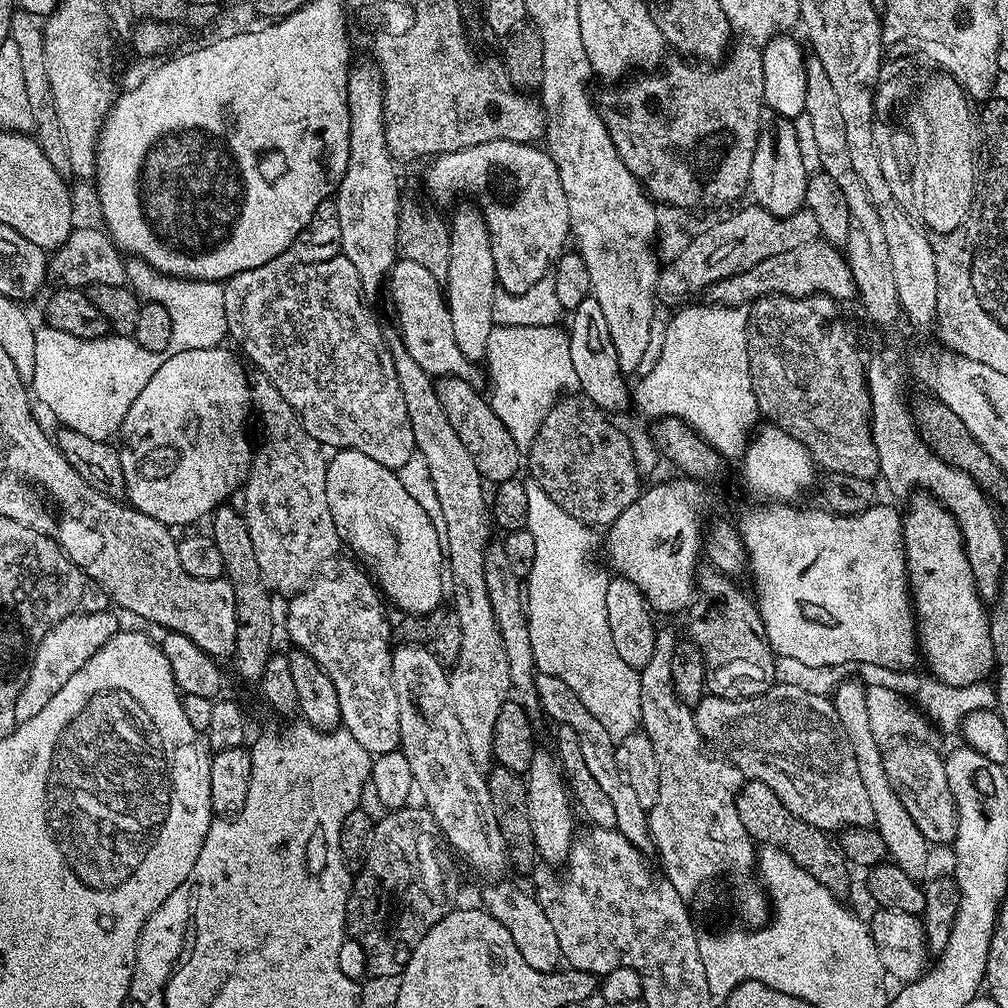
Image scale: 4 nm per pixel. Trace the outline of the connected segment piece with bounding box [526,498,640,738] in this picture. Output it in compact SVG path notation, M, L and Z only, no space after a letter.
M534 498L530 501L528 517L526 519L526 528L532 532L534 538L537 540L535 543L535 557L530 561L530 567L532 569L528 572L528 580L526 576L526 607L528 610L528 629L530 630L530 642L532 643L532 653L534 654L534 658L536 659L536 667L539 669L543 675L546 676L557 676L558 678L562 678L564 682L572 687L574 692L578 694L580 698L582 698L582 702L586 706L588 710L590 710L590 714L594 714L596 718L598 718L598 722L602 722L604 726L606 726L606 730L612 735L614 738L623 738L629 736L631 732L637 731L638 725L640 724L640 674L639 671L633 665L627 664L625 660L623 660L620 656L620 652L616 648L616 643L614 642L614 638L612 637L612 631L610 630L610 622L608 621L608 599L606 598L606 586L608 585L610 576L607 571L603 572L602 569L599 568L598 565L595 564L596 560L596 547L601 547L602 540L596 537L597 529L593 527L591 524L586 524L584 521L579 520L577 516L573 516L571 512L567 512L565 510L563 504L559 502L553 502L553 504L539 504L538 499Z

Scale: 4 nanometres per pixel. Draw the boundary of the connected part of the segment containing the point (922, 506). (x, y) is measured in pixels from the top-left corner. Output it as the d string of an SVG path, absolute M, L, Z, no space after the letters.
M921 495L921 500L909 510L904 522L904 557L908 559L908 586L918 621L918 636L922 648L932 659L930 672L950 686L966 687L987 681L993 675L996 663L996 642L992 635L990 612L984 609L985 601L976 587L976 579L964 549L964 536L955 517L939 500L931 495Z

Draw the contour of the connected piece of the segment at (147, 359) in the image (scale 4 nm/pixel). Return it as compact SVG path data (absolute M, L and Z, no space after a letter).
M43 327L35 329L34 374L30 381L35 399L40 399L63 427L97 438L115 437L134 398L142 394L142 386L158 370L161 353L146 350L128 334L87 340L66 328Z

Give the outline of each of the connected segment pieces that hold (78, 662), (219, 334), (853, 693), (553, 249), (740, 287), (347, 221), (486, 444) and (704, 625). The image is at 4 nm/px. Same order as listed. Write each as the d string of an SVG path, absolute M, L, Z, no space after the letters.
M80 610L64 620L59 620L36 645L26 669L27 683L37 684L40 688L48 688L47 690L61 688L117 631L116 620L108 612Z
M139 258L125 259L127 283L141 301L166 306L170 314L170 342L172 352L194 348L215 348L225 343L228 336L226 326L226 302L224 284L214 280L190 280L175 274L165 274L161 269Z
M860 682L840 684L836 688L834 700L846 734L852 739L852 749L858 758L858 770L862 774L862 782L866 785L866 792L870 794L870 803L874 805L874 818L876 819L874 828L885 840L885 846L888 848L887 855L900 868L917 870L916 868L926 867L932 860L933 849L924 836L924 832L917 826L916 817L912 815L909 805L902 799L901 793L888 776L885 753L874 742L874 734L870 730L870 714L866 710L865 685Z
M509 139L482 143L462 151L441 153L426 176L429 190L438 198L452 198L469 187L476 188L484 185L488 176L494 174L498 179L496 188L496 204L488 210L486 219L492 238L492 253L495 260L497 283L505 293L518 295L532 288L534 284L545 279L550 266L557 263L563 255L562 250L566 240L571 235L569 222L569 200L566 198L565 187L562 186L561 172L553 162L551 153L543 147L536 147L535 143L514 142Z
M821 238L806 246L798 246L782 254L774 254L742 274L734 274L730 278L719 280L710 289L711 299L725 306L748 306L760 297L772 293L788 296L823 294L837 302L853 299L857 295L855 279L841 249L839 252L836 248L839 247L835 243Z
M375 58L367 59L357 59L348 70L346 102L350 110L350 154L346 174L334 193L334 203L342 226L341 253L354 262L365 293L373 294L383 284L385 287L398 259L396 243L402 191L396 177L398 164L386 142L384 75Z
M449 375L441 379L437 385L437 392L440 395L450 424L462 438L462 446L470 450L470 458L474 458L474 466L478 466L481 476L489 485L497 486L504 484L508 479L514 479L521 475L520 456L522 450L518 442L514 442L514 434L506 428L502 418L492 409L489 397L484 396L468 380L460 380L459 375Z
M709 571L699 573L698 588L702 594L693 599L690 611L687 613L688 628L692 631L691 643L699 648L708 666L710 679L706 684L707 691L713 696L726 696L731 700L748 700L752 696L760 696L778 680L776 676L778 657L772 650L772 643L768 641L764 618L760 614L757 601L751 595L748 597L730 577L723 576L725 574L723 571Z

